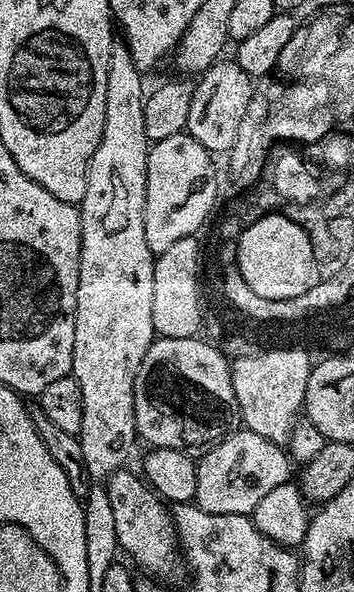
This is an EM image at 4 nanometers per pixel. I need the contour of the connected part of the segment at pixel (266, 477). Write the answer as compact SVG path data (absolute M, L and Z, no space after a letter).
M244 426L230 432L224 440L220 440L218 444L206 449L200 456L203 457L198 457L197 460L197 490L194 503L209 514L245 516L254 513L257 502L261 502L261 498L265 498L265 494L269 494L269 490L277 490L277 486L288 483L292 479L293 461L290 455L269 438L253 433Z

